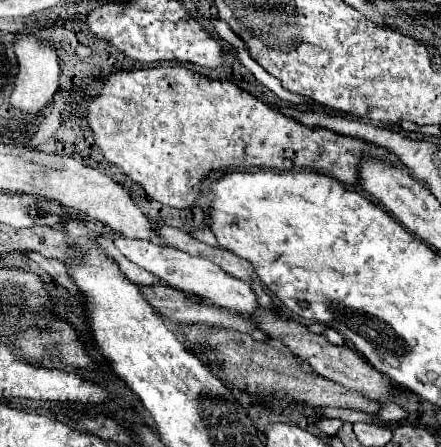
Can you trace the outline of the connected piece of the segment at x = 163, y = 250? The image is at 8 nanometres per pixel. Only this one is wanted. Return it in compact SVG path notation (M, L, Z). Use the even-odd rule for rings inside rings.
M115 238L115 244L121 250L121 254L125 254L133 264L149 270L159 280L163 280L167 286L199 294L207 302L211 302L215 306L221 306L221 308L227 308L227 310L235 310L235 312L253 312L257 308L257 296L247 282L231 278L217 264L213 264L205 258L195 258L195 256L189 256L181 250L167 248L167 246L161 246L157 242L147 242L147 240Z

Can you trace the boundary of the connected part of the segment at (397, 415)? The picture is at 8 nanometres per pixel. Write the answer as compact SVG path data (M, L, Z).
M388 401L381 405L378 417L381 421L386 421L386 423L396 423L405 421L408 413L394 402Z

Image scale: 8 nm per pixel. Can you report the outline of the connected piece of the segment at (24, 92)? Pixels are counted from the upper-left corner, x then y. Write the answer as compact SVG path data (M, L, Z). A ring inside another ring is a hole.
M27 36L27 38L17 40L15 54L19 58L19 72L15 76L11 104L23 112L39 112L53 100L53 96L59 88L61 70L59 70L59 58L55 54L55 48L49 42L39 40L37 36Z

